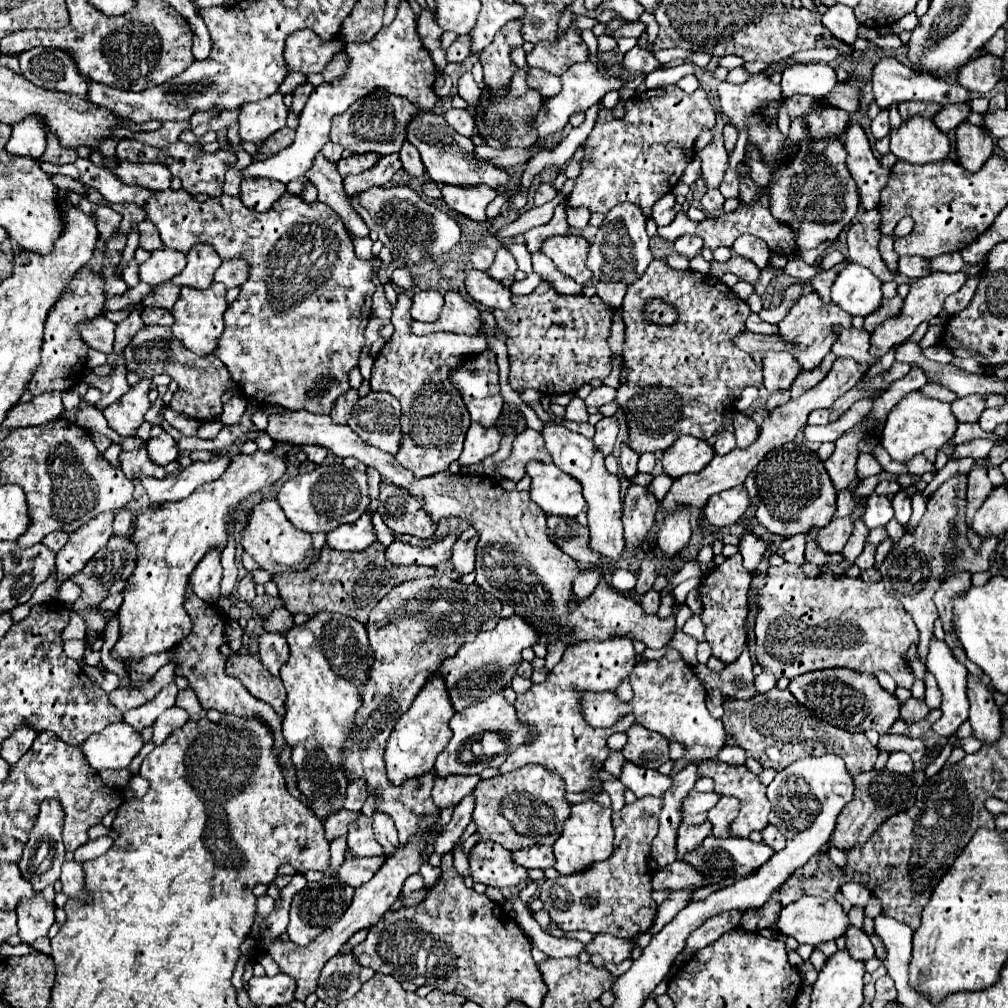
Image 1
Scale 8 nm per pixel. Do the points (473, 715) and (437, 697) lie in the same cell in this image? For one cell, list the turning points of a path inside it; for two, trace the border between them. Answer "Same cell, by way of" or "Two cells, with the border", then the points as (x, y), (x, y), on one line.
Two cells, with the border (434, 773), (437, 757), (446, 748), (450, 738), (453, 736), (449, 723), (454, 717), (455, 712)

